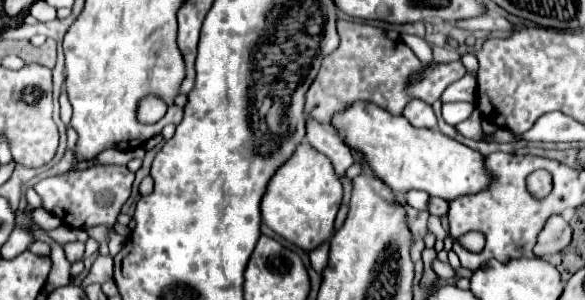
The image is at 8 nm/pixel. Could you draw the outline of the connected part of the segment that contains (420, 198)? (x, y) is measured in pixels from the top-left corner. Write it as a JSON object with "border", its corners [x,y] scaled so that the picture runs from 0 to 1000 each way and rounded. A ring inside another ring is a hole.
{"border":[[[706,633],[706,640],[696,640],[692,667],[696,667],[696,687],[706,687],[706,693],[713,693],[713,700],[730,700],[733,653],[730,653],[726,640],[713,640],[713,633]]]}

